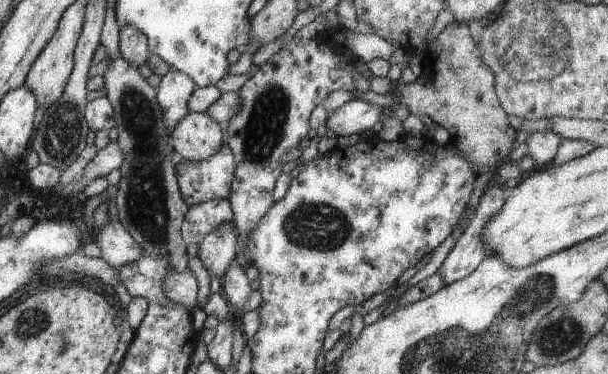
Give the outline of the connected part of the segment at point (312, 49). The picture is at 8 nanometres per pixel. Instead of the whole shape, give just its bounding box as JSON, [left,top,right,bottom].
[223,37,359,242]

